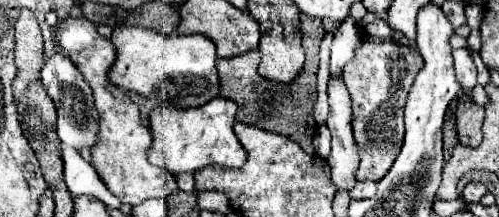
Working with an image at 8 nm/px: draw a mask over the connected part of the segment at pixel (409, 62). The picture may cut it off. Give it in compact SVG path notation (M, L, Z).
M366 42L356 50L354 58L344 66L344 84L352 96L352 128L360 148L358 180L378 182L386 176L392 160L400 154L404 140L404 104L416 72L424 66L418 52L408 46L396 46L392 42L370 44Z

